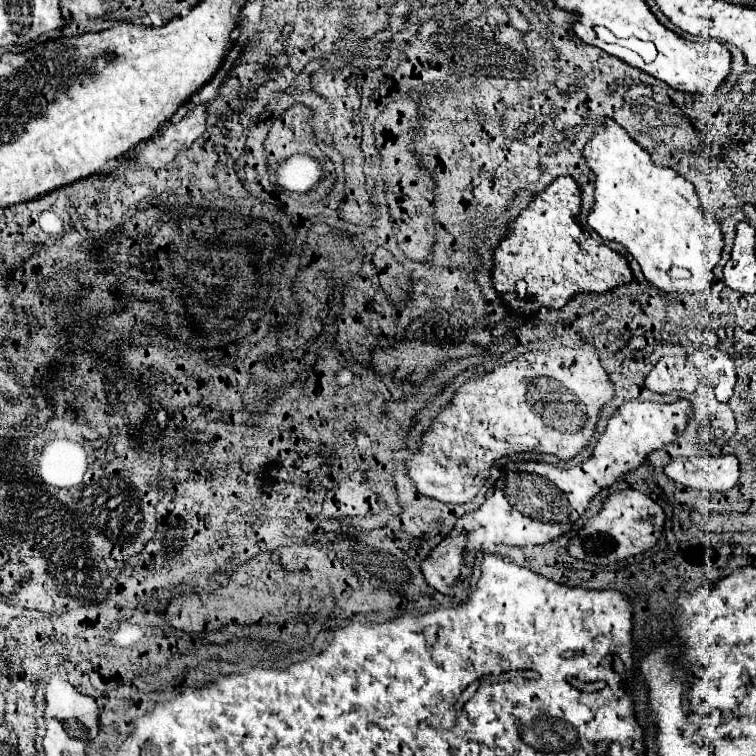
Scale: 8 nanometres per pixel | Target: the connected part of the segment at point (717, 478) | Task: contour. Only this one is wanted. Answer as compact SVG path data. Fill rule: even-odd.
M735 456L677 458L665 466L665 474L695 490L727 492L739 482L739 460Z

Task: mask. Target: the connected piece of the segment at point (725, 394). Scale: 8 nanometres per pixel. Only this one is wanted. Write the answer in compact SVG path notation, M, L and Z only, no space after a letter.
M705 348L705 350L697 350L693 354L685 356L665 356L661 362L655 364L655 368L649 372L645 386L657 394L671 394L673 390L683 390L688 400L688 394L695 391L701 396L715 396L714 388L710 385L715 380L721 380L721 388L715 386L717 390L717 400L719 402L729 402L729 398L733 396L733 388L737 382L737 372L733 366L733 360L727 352L721 352L717 348Z

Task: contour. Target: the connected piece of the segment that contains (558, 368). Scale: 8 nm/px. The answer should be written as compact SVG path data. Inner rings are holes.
M583 344L579 348L561 346L549 352L525 352L509 364L465 382L453 396L451 404L437 416L433 428L423 436L421 450L405 462L405 472L413 480L419 494L447 502L465 504L471 502L479 488L489 480L489 468L503 456L521 452L551 454L557 460L571 460L591 440L601 408L615 396L613 382L599 362L593 346Z

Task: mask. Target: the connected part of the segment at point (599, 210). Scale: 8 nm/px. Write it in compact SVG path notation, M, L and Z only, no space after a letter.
M611 118L603 122L595 138L585 146L583 156L589 168L597 174L595 206L587 218L589 226L597 230L601 238L623 244L627 252L639 262L645 278L655 288L667 294L669 292L695 294L695 292L709 290L713 284L713 270L721 258L723 234L721 234L717 216L703 210L701 200L695 192L695 186L671 168L657 168L649 160L651 156Z

